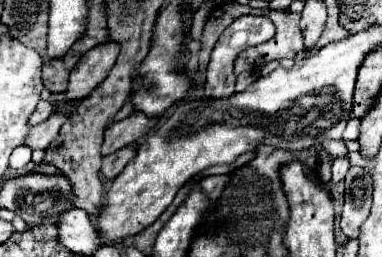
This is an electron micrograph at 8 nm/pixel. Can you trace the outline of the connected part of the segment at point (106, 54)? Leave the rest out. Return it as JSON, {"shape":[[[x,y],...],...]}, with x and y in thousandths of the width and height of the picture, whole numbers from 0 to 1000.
{"shape":[[[280,163],[233,195],[186,280],[170,397],[191,405],[228,381],[291,280],[306,233],[306,202],[312,202],[312,171],[301,163]]]}

